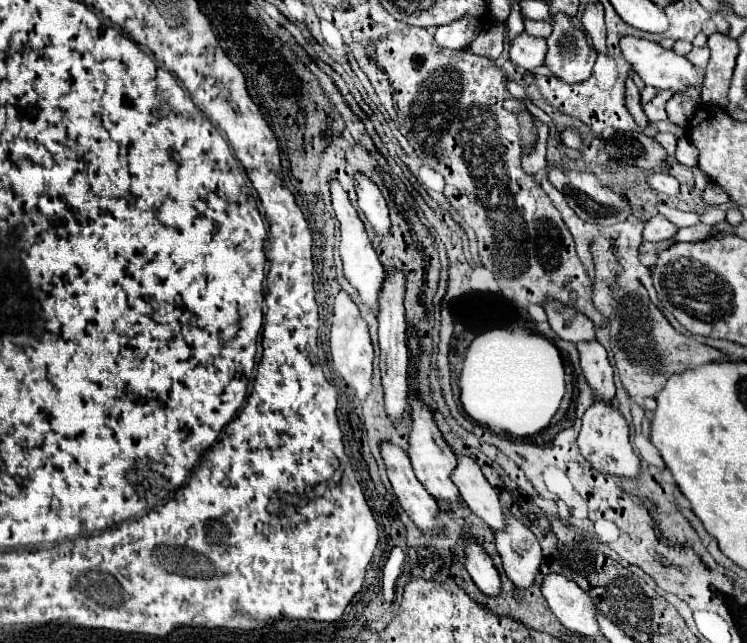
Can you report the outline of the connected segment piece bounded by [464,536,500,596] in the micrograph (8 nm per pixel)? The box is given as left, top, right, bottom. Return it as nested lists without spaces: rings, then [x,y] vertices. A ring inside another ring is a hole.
[[[468,536],[468,542],[464,546],[466,554],[466,570],[472,576],[474,584],[486,594],[486,596],[498,596],[500,594],[500,576],[492,562],[492,558],[486,554],[486,550]]]

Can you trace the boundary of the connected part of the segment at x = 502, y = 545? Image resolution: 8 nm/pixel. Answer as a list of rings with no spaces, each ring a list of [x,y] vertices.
[[[504,516],[504,530],[494,530],[496,550],[502,556],[506,576],[518,586],[528,588],[540,568],[542,552],[538,538],[514,516]]]

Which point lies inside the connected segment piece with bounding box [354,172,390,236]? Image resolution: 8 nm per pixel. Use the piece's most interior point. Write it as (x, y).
(372, 203)

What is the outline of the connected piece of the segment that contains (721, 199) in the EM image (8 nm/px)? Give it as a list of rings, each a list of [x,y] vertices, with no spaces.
[[[710,182],[708,188],[704,190],[704,202],[706,202],[708,206],[722,206],[722,204],[730,202],[730,196],[728,196],[718,184]]]

